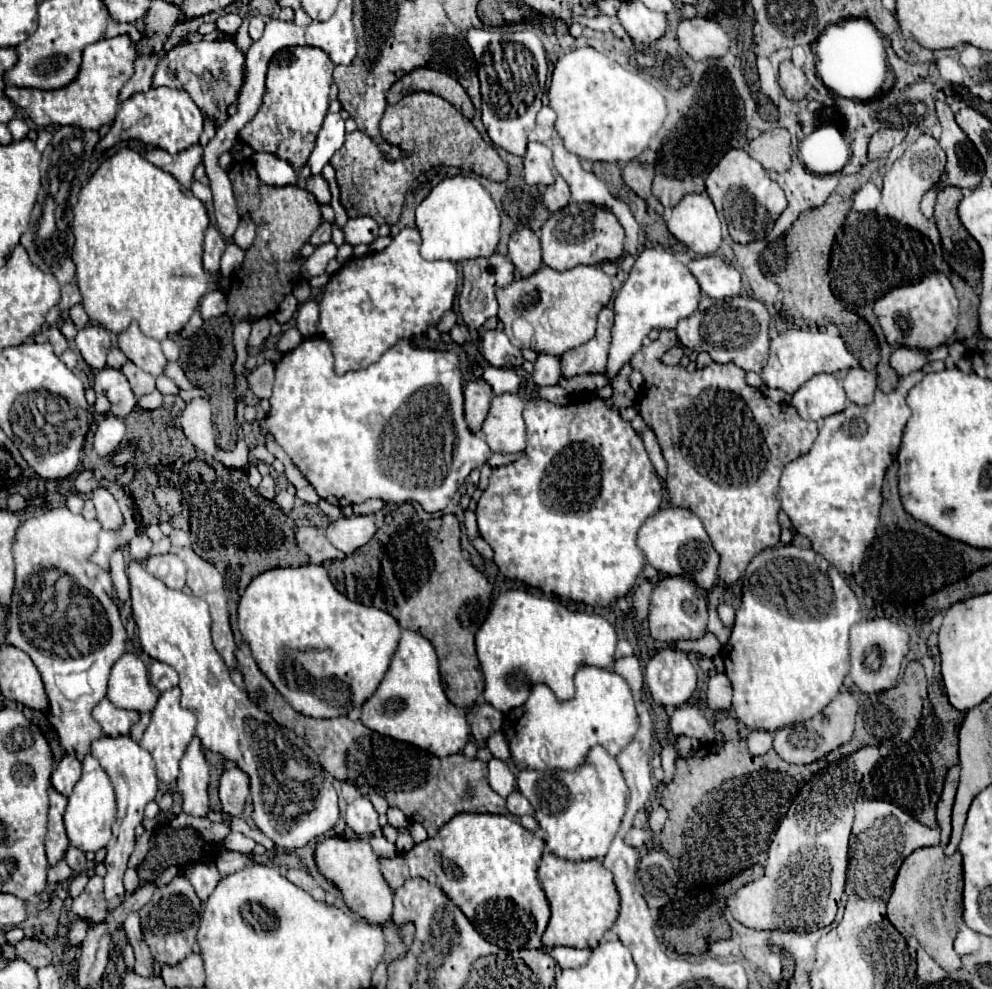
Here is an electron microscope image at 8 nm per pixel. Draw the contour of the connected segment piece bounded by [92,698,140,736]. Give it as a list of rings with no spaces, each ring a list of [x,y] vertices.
[[[104,698],[92,712],[94,720],[102,726],[106,736],[128,734],[130,726],[140,718],[138,712],[130,712],[124,708],[116,708],[108,698]]]

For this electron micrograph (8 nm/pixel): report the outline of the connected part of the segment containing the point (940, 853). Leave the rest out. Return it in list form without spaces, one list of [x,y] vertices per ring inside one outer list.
[[[958,765],[948,770],[944,790],[936,808],[936,818],[940,826],[940,844],[918,848],[902,862],[892,888],[892,896],[888,900],[888,920],[892,922],[892,926],[904,938],[915,938],[916,952],[917,948],[924,948],[932,956],[932,960],[936,960],[940,968],[944,968],[946,972],[960,968],[960,956],[954,951],[953,941],[963,925],[962,856],[959,852],[952,856],[944,854],[944,846],[950,839],[950,812],[952,812],[952,804],[959,784],[959,775]]]

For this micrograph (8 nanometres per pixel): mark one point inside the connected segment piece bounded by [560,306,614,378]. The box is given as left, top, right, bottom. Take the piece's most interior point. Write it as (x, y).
(589, 358)

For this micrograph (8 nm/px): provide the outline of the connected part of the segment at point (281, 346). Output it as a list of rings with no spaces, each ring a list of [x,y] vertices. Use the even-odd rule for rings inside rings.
[[[292,326],[292,328],[288,328],[288,330],[282,334],[282,338],[278,340],[278,350],[284,352],[284,354],[288,354],[288,352],[292,352],[300,342],[302,342],[302,334]]]

